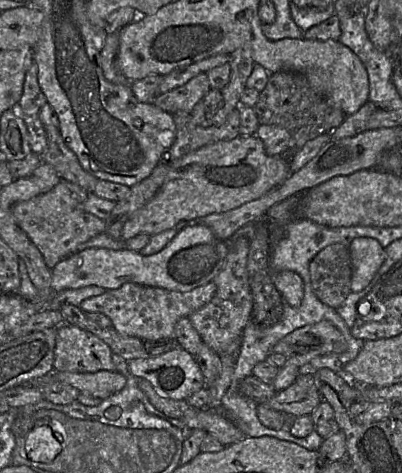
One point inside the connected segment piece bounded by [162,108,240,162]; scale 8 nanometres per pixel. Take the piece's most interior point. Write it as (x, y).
(189, 136)

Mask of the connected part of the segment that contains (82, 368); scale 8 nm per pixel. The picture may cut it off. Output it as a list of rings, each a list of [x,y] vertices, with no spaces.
[[[66,323],[56,331],[54,370],[74,373],[116,371],[111,349],[97,336]]]

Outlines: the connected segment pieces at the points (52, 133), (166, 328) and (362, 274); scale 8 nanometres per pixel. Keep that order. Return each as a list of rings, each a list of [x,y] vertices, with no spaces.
[[[45,126],[47,148],[42,162],[52,166],[60,179],[77,184],[87,193],[93,193],[98,179],[85,171],[77,156],[66,146],[58,127]]]
[[[212,281],[186,292],[125,283],[118,289],[106,290],[102,295],[85,299],[79,308],[84,313],[104,314],[110,319],[112,328],[122,335],[151,342],[173,340],[177,321],[182,317],[189,317],[207,304],[215,295],[216,289]]]
[[[360,237],[353,239],[349,246],[353,267],[351,292],[359,292],[373,280],[385,260],[385,250],[373,238]]]

